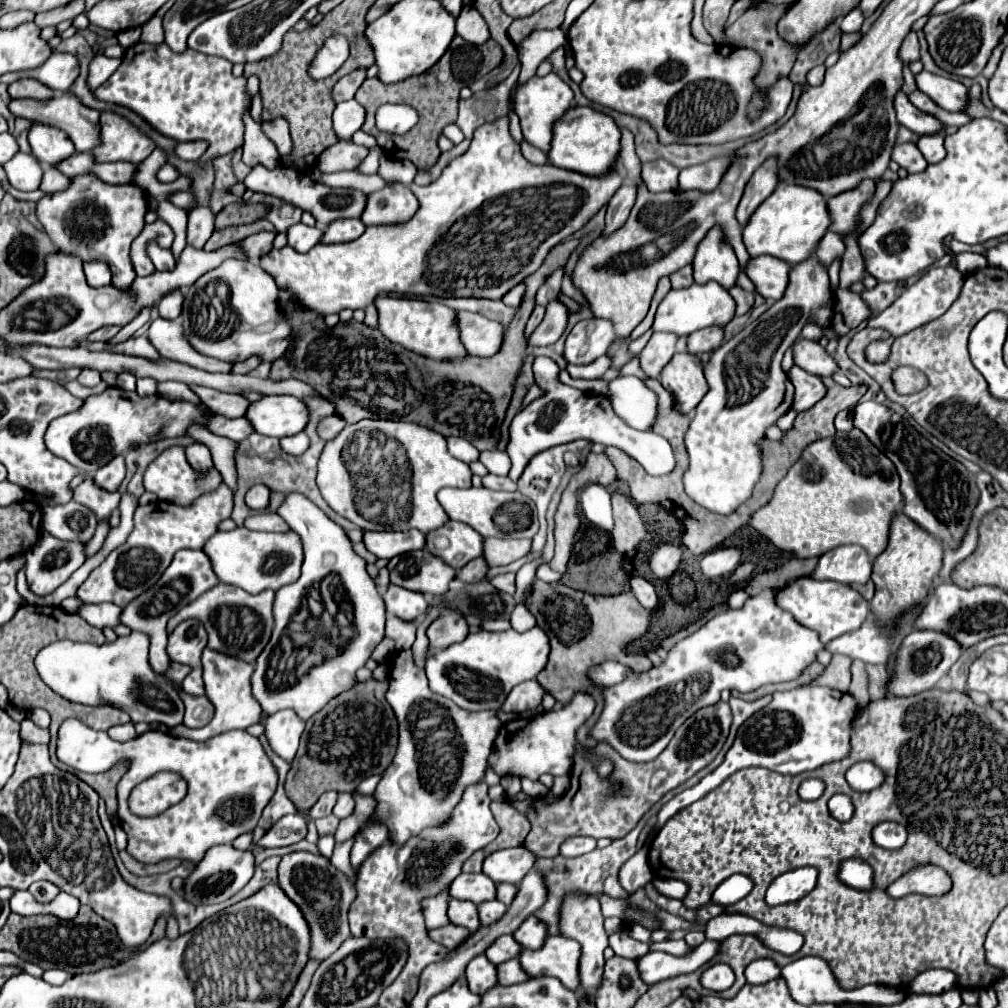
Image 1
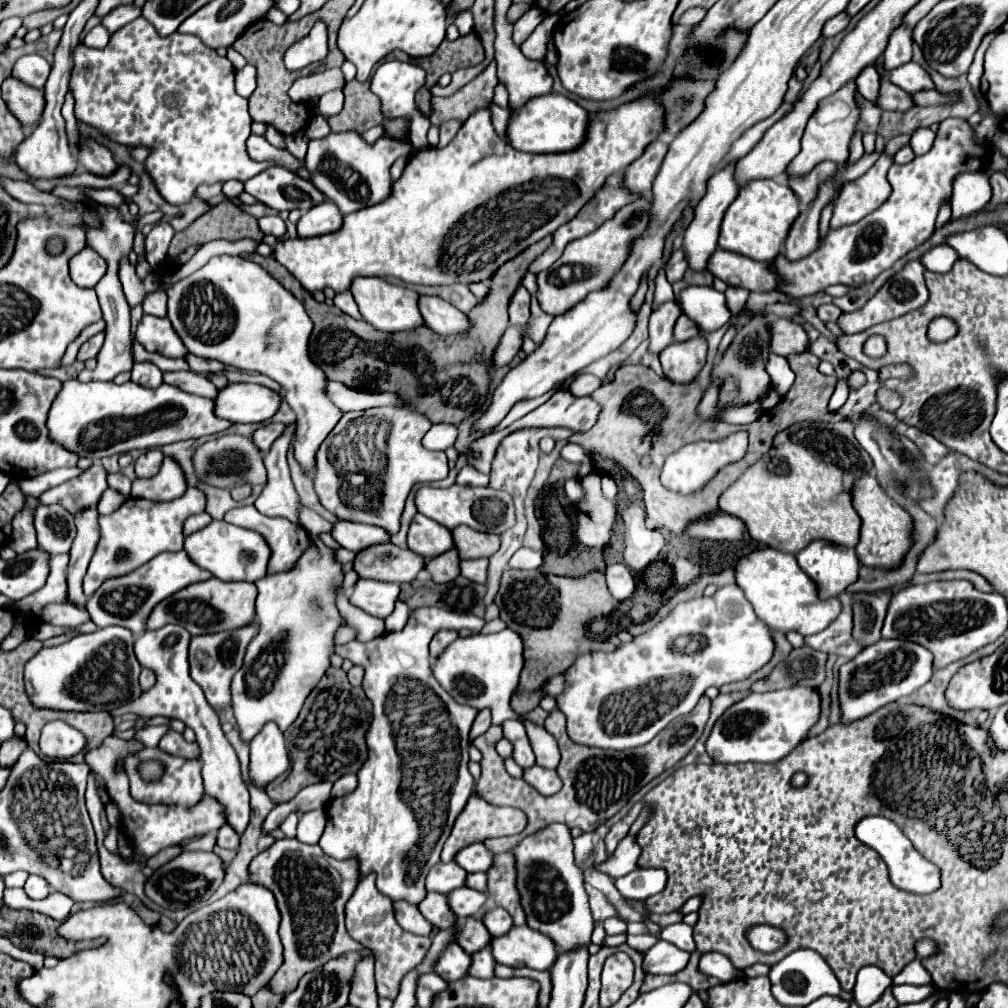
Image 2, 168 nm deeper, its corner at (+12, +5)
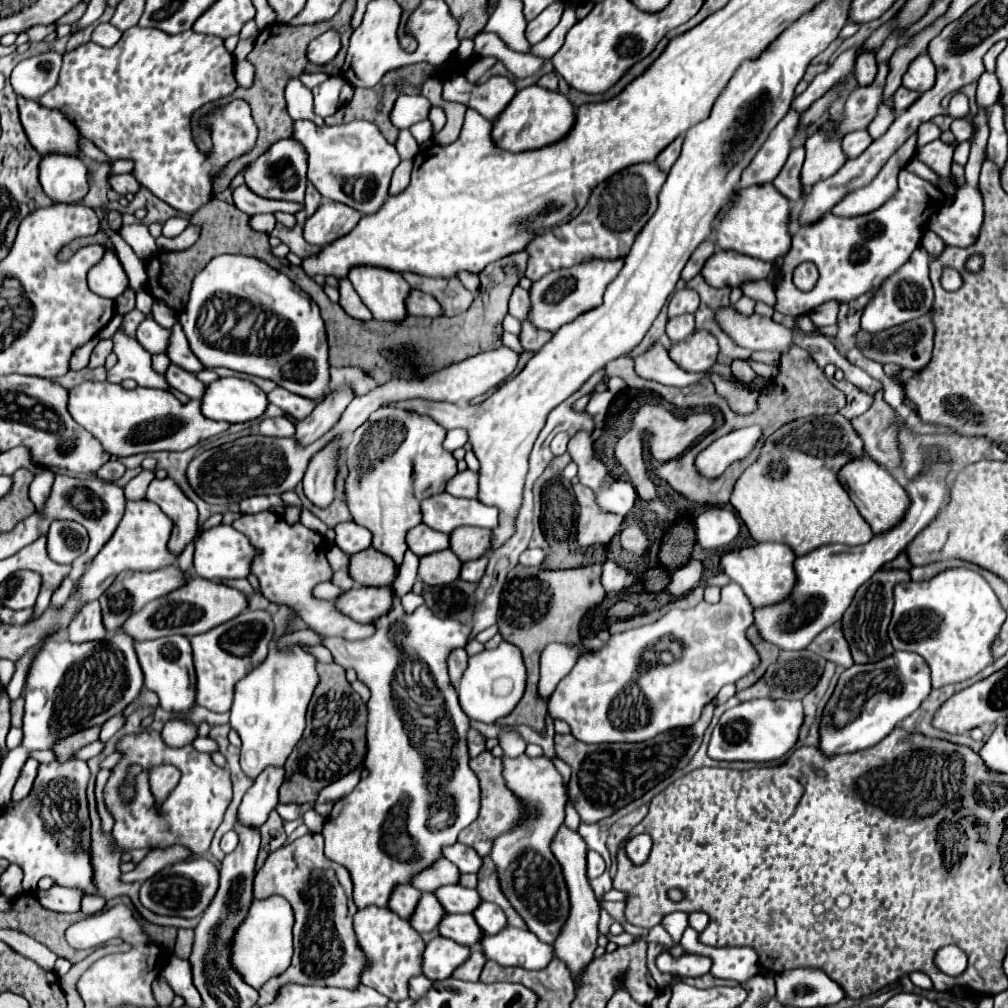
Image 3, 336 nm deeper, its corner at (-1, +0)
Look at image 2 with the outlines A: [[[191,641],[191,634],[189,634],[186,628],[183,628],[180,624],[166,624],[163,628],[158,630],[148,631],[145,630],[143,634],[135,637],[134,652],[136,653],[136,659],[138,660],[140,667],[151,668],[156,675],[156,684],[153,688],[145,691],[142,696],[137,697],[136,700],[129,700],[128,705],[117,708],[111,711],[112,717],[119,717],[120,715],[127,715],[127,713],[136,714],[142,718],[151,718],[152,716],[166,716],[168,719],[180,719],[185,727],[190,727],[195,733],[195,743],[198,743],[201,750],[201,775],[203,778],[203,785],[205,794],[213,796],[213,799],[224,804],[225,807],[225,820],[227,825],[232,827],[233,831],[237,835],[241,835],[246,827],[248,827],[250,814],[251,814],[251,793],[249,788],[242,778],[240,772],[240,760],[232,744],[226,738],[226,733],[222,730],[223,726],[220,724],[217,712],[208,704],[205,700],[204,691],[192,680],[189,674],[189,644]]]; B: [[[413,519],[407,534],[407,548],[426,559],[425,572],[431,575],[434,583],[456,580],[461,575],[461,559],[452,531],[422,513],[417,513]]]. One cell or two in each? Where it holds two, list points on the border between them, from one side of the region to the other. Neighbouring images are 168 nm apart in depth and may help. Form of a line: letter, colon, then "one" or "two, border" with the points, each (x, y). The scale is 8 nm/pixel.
A: one
B: two, border (454, 548), (452, 547), (427, 561)

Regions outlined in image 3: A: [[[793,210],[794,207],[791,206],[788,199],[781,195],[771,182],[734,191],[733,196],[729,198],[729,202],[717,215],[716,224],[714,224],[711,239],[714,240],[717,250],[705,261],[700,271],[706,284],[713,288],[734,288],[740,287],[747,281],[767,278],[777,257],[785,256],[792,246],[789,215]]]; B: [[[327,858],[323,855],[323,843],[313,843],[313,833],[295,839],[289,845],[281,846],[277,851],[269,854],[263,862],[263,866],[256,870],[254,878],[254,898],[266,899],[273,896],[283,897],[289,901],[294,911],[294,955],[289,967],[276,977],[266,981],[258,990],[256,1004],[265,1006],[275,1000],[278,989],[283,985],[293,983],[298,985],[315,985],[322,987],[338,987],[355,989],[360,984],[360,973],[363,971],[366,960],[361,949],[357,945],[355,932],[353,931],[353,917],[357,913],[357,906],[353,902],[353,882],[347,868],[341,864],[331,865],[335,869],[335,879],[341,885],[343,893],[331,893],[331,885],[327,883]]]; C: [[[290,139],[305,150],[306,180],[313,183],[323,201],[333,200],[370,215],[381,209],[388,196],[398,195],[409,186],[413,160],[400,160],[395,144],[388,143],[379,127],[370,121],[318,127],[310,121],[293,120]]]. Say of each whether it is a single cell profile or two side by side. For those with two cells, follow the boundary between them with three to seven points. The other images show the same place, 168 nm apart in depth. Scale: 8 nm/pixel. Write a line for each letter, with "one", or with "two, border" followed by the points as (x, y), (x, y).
A: two, border (717, 249), (732, 249), (736, 252), (743, 252), (772, 263)
B: one
C: two, border (400, 160), (392, 172), (387, 190), (388, 195)

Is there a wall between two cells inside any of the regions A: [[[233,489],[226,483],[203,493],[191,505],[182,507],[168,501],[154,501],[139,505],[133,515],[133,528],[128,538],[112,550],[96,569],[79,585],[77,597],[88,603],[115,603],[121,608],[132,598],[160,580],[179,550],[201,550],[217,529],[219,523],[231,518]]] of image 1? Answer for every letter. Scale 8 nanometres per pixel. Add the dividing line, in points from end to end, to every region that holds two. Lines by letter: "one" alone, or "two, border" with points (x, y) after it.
A: one

